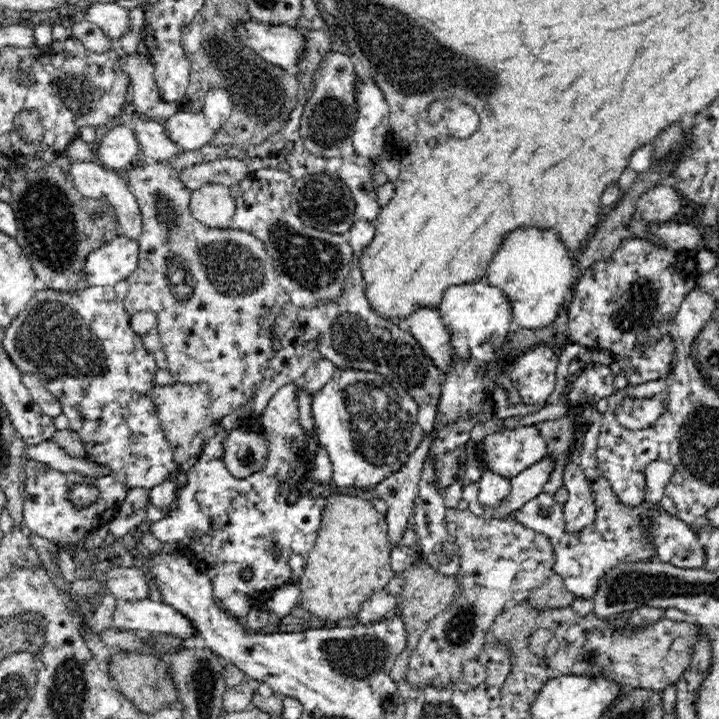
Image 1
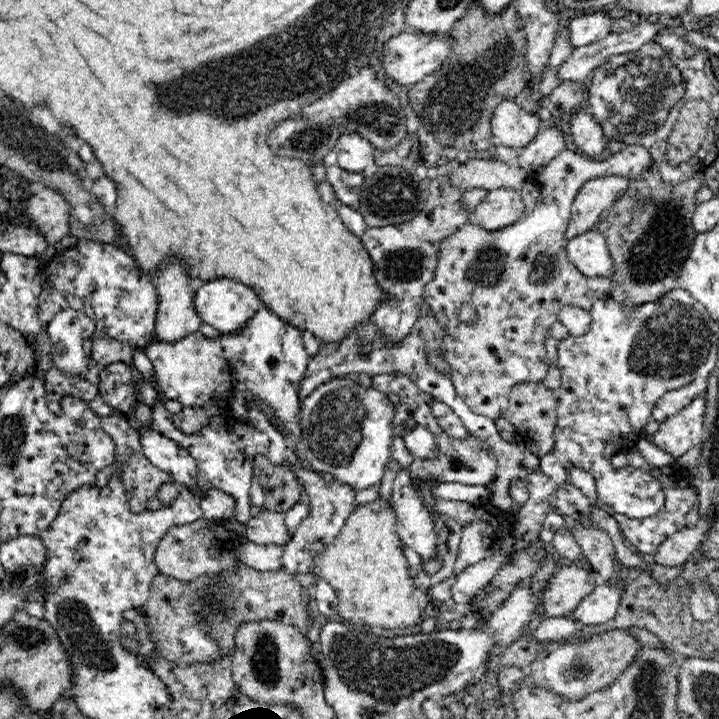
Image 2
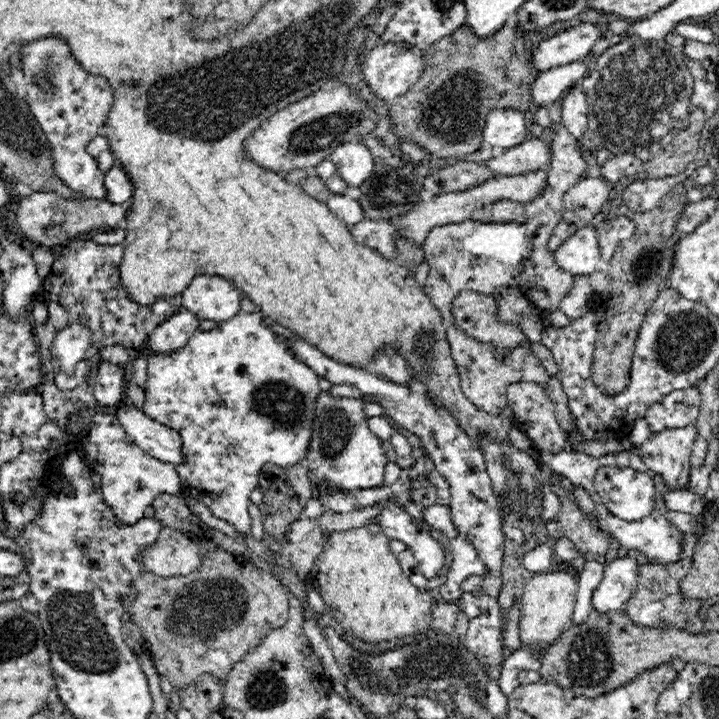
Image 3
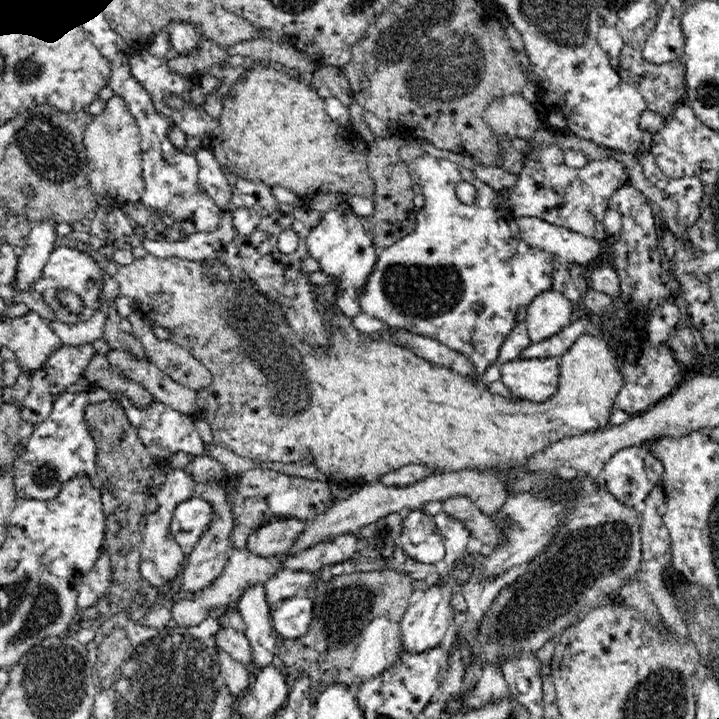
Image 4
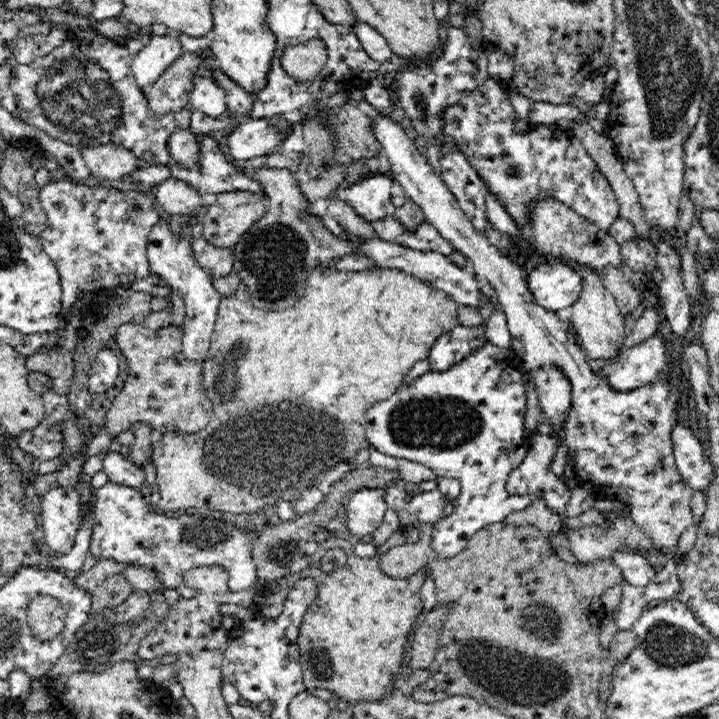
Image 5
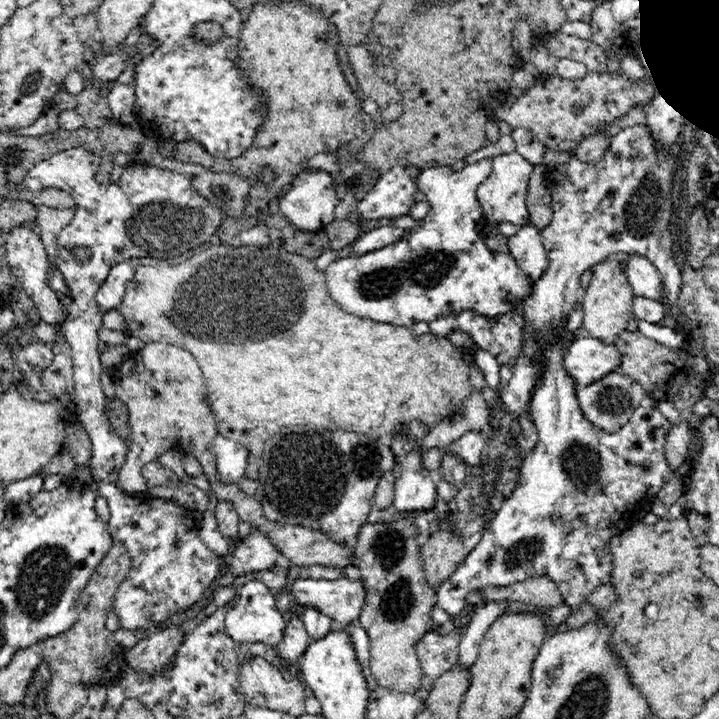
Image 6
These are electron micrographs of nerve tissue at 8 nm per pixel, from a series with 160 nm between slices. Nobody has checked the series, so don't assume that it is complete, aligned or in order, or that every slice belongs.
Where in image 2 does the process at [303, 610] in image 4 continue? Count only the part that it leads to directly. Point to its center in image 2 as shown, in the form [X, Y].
[515, 128]

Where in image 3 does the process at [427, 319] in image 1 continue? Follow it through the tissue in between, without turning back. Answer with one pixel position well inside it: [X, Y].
[238, 396]

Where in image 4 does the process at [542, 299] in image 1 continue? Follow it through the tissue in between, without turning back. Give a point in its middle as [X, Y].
[549, 311]

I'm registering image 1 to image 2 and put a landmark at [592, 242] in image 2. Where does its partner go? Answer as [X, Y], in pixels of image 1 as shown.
[126, 242]

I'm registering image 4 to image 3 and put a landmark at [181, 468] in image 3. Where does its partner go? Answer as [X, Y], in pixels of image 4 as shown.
[500, 205]

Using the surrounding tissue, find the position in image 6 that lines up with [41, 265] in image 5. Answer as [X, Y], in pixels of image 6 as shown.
[85, 545]

